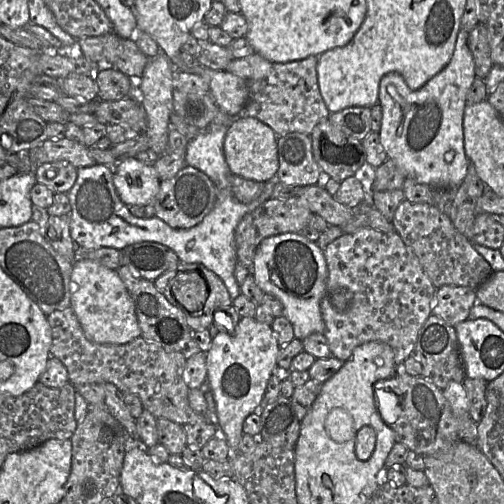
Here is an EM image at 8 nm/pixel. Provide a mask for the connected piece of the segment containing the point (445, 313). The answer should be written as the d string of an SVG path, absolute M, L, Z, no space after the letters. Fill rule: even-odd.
M453 285L437 288L432 314L455 327L469 319L471 309L478 301L475 290Z

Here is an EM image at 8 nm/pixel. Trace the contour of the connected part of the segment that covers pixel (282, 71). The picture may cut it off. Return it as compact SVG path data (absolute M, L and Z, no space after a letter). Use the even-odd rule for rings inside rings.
M255 53L233 59L225 71L242 78L249 91L248 102L238 117L255 118L270 127L277 136L292 132L310 135L318 123L330 116L319 90L318 57L312 55L299 61L274 63Z

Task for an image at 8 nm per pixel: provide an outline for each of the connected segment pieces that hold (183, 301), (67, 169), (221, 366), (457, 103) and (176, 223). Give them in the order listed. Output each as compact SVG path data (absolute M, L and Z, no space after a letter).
M195 271L179 273L171 290L175 299L189 311L200 310L208 295L204 278Z
M66 161L45 163L34 170L36 182L54 193L67 193L77 179L77 168Z
M241 317L233 334L219 332L212 338L207 354L207 382L213 393L218 427L228 445L227 460L231 462L239 451L243 423L261 403L268 382L277 367L280 344L270 325L254 317Z
M461 28L449 63L422 88L411 90L403 77L391 72L379 85L382 110L380 141L406 179L433 189L457 188L465 179L469 159L464 149L463 118L467 92L476 78L468 32Z
M186 165L173 178L161 180L154 199L155 216L172 228L191 228L199 224L214 208L216 187L202 171Z

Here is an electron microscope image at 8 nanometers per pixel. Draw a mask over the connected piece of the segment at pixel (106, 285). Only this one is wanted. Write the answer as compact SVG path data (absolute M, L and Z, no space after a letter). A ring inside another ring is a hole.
M88 258L75 260L70 277L71 306L84 335L96 344L126 344L141 337L131 293L116 270Z

